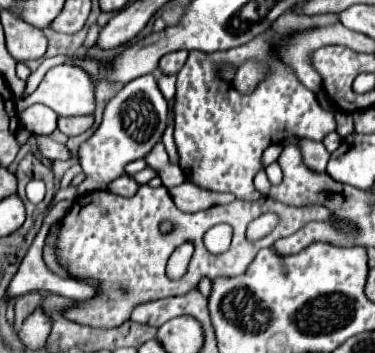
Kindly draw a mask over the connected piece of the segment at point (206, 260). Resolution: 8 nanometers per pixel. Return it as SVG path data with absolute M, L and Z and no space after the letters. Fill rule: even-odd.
M145 184L131 198L123 198L107 190L87 192L85 196L75 198L69 214L61 220L55 250L59 264L65 268L69 276L93 278L99 282L99 286L93 300L77 302L65 308L63 316L67 320L87 324L93 328L117 328L131 318L135 306L169 296L181 296L195 288L203 276L209 276L211 280L217 276L239 276L247 270L247 266L253 262L261 248L271 248L271 244L275 244L277 238L295 234L311 220L327 218L329 210L325 206L287 206L269 196L263 196L261 200L255 202L235 200L231 204L213 206L195 214L185 214L173 204L167 188L163 186L151 188ZM263 212L273 212L279 216L277 230L269 232L261 240L251 242L245 236L247 226ZM161 218L175 218L173 222L177 228L173 230L173 234L163 236L159 232L157 222L161 222ZM219 222L233 224L233 244L231 250L225 254L211 254L203 244L203 234ZM185 242L195 244L195 254L189 262L185 276L179 280L169 280L165 274L167 260L171 252Z

